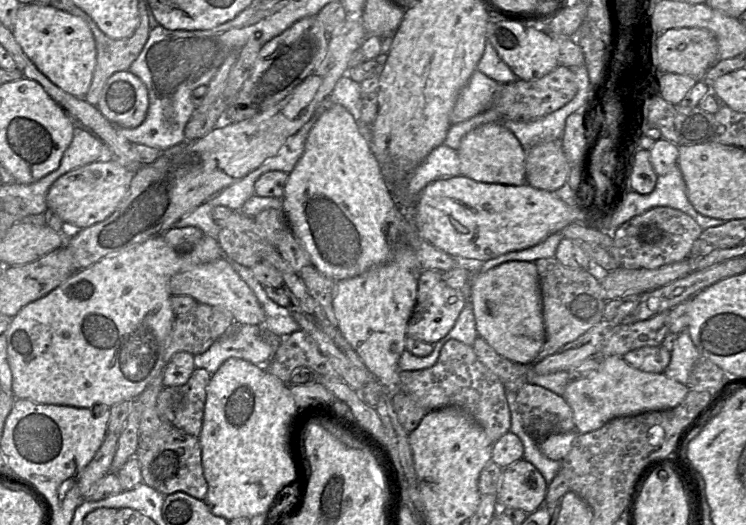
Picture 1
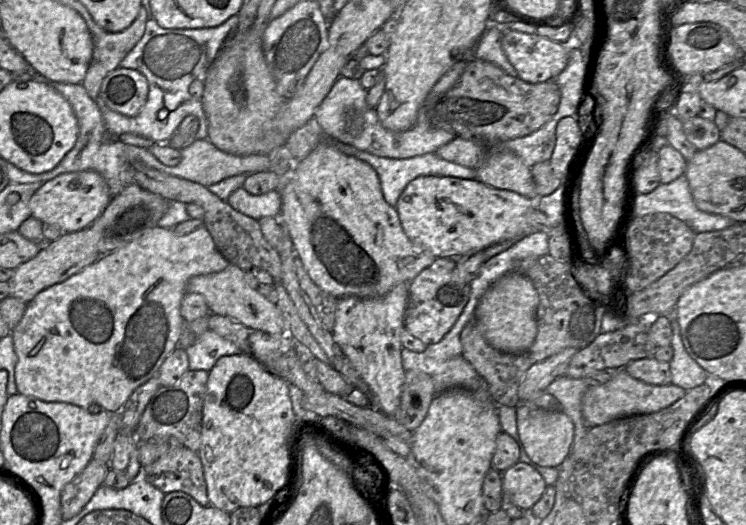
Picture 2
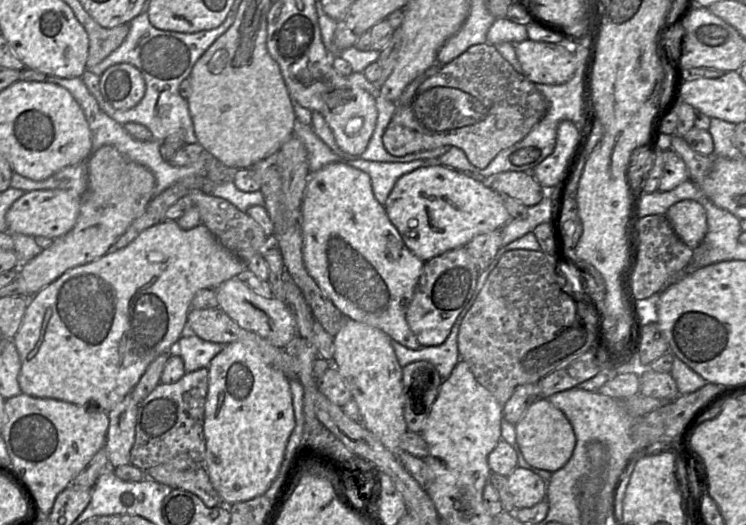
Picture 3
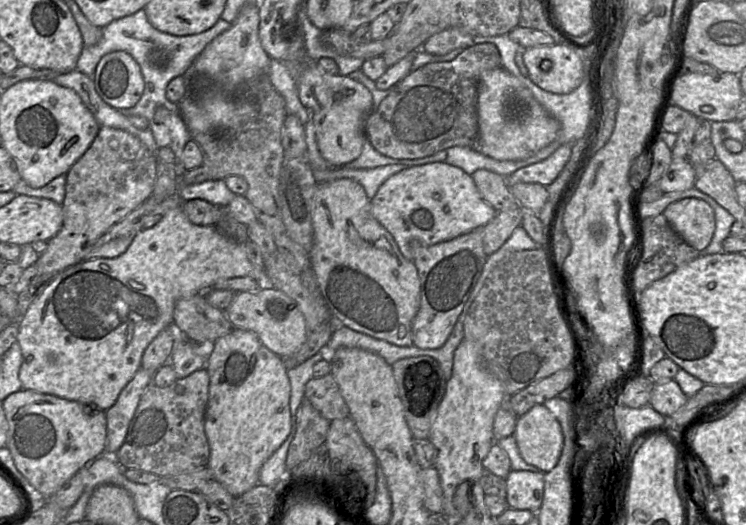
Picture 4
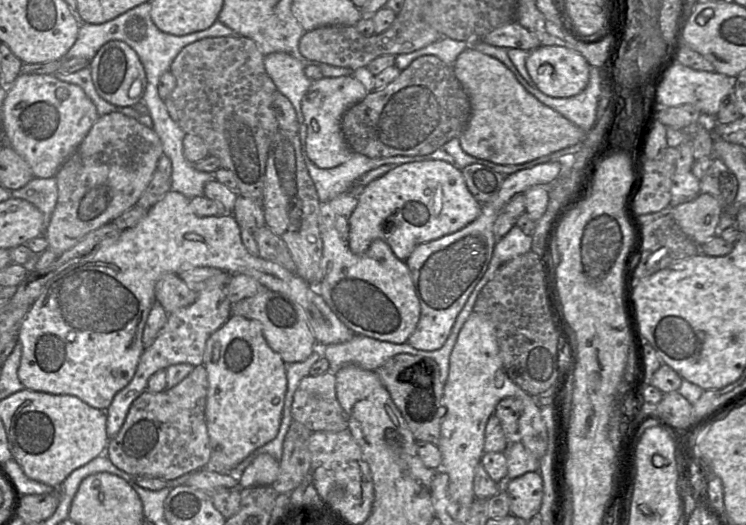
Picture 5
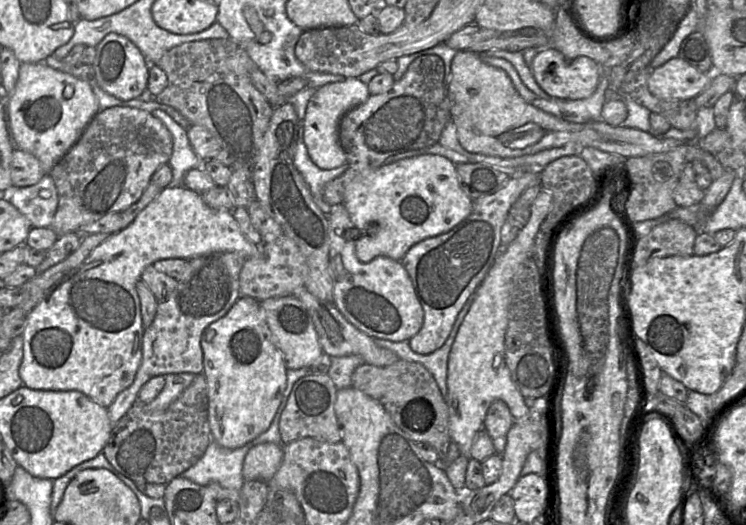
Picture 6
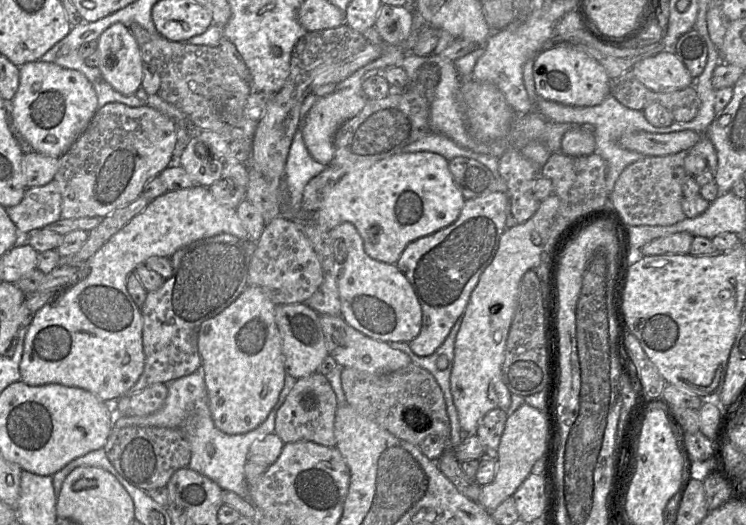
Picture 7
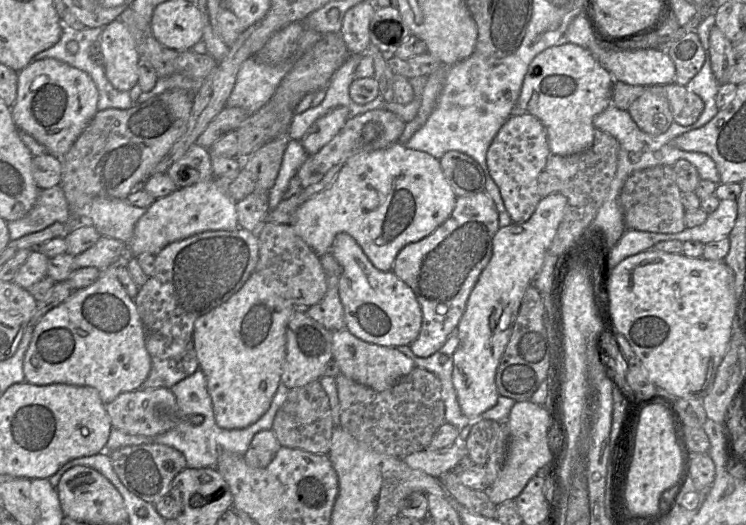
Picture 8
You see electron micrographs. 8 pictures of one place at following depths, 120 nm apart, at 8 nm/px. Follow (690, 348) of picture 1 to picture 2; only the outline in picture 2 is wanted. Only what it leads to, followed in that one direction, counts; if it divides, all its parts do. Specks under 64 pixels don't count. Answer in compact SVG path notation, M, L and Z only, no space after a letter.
M674 309L673 315L660 315L660 316L667 316L669 318L671 323L671 329L672 329L671 347L673 348L674 355L672 360L669 362L670 372L671 372L671 384L679 386L683 388L684 390L690 390L692 388L695 388L697 386L704 384L707 378L707 371L705 371L687 353L683 345L679 324L677 320L675 319L675 309Z

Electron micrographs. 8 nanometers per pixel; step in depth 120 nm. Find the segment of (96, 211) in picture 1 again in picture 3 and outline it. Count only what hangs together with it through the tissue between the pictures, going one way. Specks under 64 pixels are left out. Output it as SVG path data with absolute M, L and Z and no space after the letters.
M49 189L25 192L9 208L6 214L8 233L44 236L51 239L68 233L76 224L81 197L74 197L66 190Z

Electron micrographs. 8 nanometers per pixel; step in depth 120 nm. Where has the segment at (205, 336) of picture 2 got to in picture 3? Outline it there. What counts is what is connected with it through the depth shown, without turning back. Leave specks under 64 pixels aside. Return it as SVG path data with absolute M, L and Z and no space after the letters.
M197 335L183 336L172 345L170 354L180 355L186 373L207 368L211 360L220 353L227 344L215 343L201 339Z

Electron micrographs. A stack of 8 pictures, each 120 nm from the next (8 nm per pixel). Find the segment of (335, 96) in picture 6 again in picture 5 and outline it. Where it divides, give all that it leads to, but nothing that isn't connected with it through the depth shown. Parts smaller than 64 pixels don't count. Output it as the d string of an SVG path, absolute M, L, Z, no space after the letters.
M350 76L322 77L312 82L301 103L304 124L307 126L305 151L308 158L319 168L335 168L347 162L353 152L341 131L341 119L345 111L368 94L363 84Z

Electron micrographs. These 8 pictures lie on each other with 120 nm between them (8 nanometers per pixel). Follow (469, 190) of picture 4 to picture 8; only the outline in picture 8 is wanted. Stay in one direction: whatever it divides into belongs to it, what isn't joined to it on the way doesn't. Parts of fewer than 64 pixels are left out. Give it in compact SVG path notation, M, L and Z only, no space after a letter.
M397 141L386 148L350 157L326 189L297 209L291 226L318 256L331 252L338 233L347 233L356 240L374 267L386 272L392 270L396 256L403 247L430 235L449 218L456 199L437 158Z

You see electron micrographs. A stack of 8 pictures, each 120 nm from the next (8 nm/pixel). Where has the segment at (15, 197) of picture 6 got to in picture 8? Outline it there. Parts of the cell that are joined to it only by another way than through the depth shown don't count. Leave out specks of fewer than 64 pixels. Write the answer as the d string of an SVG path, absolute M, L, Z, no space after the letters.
M60 185L41 189L33 208L21 219L7 222L10 241L39 232L54 223L66 223L72 217Z

